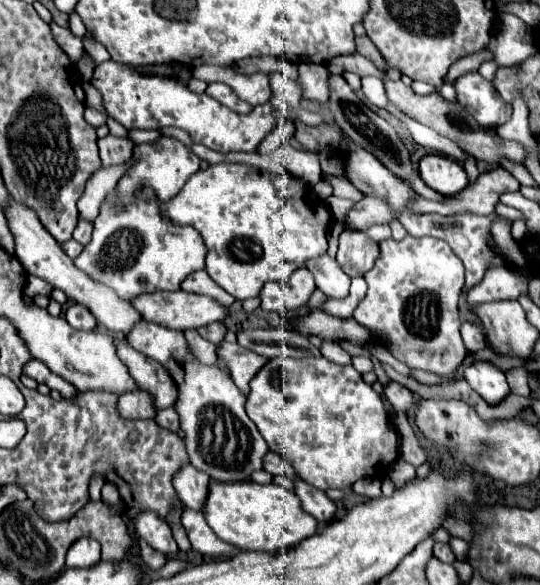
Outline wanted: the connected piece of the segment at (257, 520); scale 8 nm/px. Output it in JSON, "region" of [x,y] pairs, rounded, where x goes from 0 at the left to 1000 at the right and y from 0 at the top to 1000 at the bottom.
{"region":[[[393,822],[374,877],[393,908],[411,925],[441,935],[444,942],[489,942],[511,949],[519,942],[548,935],[556,925],[593,908],[589,891],[559,870],[556,853],[511,826],[481,829],[467,822],[448,822],[419,829]]]}

